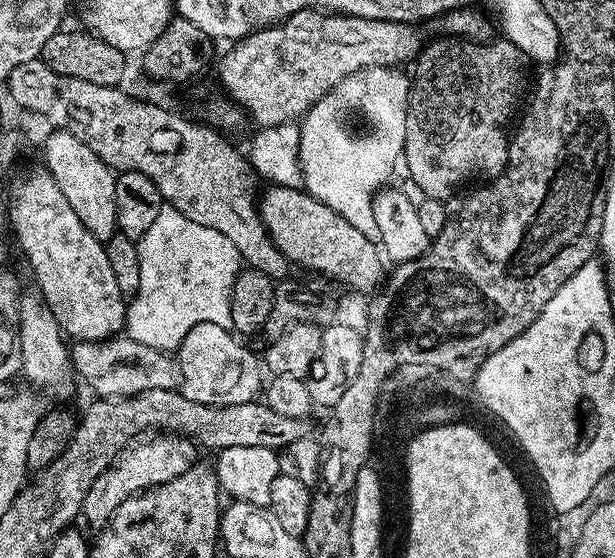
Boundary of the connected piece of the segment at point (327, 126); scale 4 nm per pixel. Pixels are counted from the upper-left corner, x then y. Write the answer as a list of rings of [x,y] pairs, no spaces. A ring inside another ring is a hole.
[[[369,66],[367,70],[354,72],[340,85],[335,86],[329,94],[319,98],[299,123],[302,182],[308,193],[320,202],[327,202],[329,206],[337,207],[341,216],[350,220],[350,224],[354,224],[354,228],[358,228],[362,236],[373,240],[378,239],[378,223],[372,211],[372,195],[387,183],[384,181],[391,176],[396,162],[398,166],[404,152],[410,78],[402,71],[403,69],[390,66]],[[344,109],[360,109],[370,121],[376,122],[376,131],[369,138],[359,138],[358,135],[351,134],[347,124],[344,123]]]

